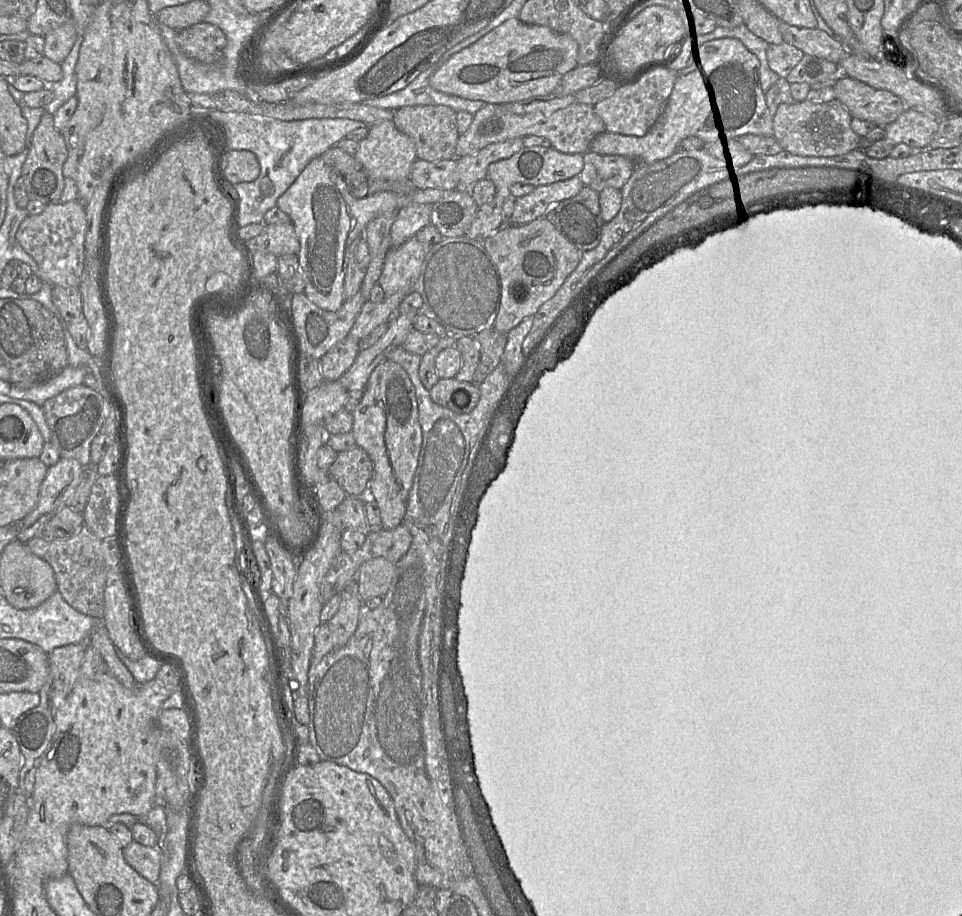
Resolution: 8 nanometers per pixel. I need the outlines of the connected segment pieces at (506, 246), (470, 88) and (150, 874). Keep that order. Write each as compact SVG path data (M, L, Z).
M545 216L523 225L506 224L483 239L501 279L501 305L494 329L507 334L524 318L534 316L542 304L551 299L578 266L583 251L569 241Z
M518 17L510 18L505 22L503 22L498 27L494 28L493 30L485 34L483 37L478 39L470 46L462 49L458 53L451 56L448 59L448 61L446 61L440 68L438 68L435 71L435 73L430 77L430 85L438 91L447 93L449 95L459 96L469 100L481 100L484 101L485 103L490 104L517 102L529 99L531 97L542 96L552 93L559 84L563 75L578 66L577 57L578 57L578 44L571 36L567 34L557 33L546 26L525 24L522 21L520 21Z
M134 840L123 848L125 861L143 878L156 884L160 876L161 857L158 848L147 847Z

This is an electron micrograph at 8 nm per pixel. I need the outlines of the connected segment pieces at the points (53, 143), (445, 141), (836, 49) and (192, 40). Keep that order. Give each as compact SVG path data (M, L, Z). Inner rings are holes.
M45 113L34 130L27 158L22 166L21 177L25 183L29 200L37 200L45 205L59 204L65 187L63 165L68 157L64 137L53 125L53 115Z
M445 105L404 106L393 111L396 128L411 137L416 148L416 157L425 161L439 161L455 157L459 132L456 111Z
M779 20L783 42L804 52L838 64L848 54L845 45L836 37L817 28L790 25Z
M200 22L176 31L176 43L188 58L212 64L222 61L227 38L219 27Z

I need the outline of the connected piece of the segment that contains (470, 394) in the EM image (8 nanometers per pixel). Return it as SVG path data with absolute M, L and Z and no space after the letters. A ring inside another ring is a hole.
M444 378L429 390L431 399L438 405L455 413L468 413L475 408L480 398L479 384Z

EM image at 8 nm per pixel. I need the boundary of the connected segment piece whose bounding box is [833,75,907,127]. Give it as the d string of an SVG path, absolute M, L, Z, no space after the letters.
M842 75L833 85L835 98L851 116L885 127L895 121L907 108L892 92L871 87L847 75Z

